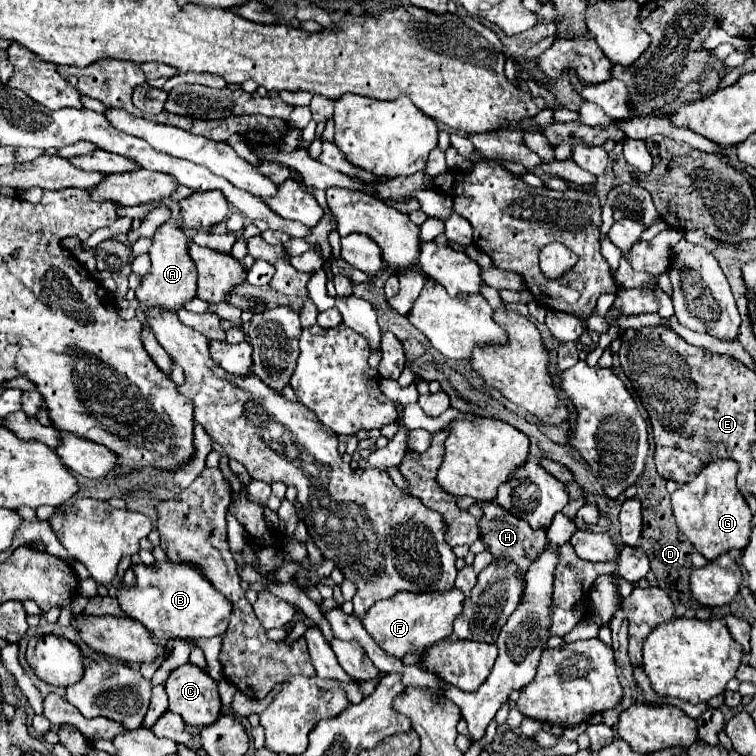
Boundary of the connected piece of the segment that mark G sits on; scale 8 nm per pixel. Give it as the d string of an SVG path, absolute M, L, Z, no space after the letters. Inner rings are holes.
M714 460L688 484L682 484L672 494L672 510L678 528L694 544L694 548L706 558L716 560L720 554L730 550L742 550L748 546L752 512L736 488L738 462L734 460Z

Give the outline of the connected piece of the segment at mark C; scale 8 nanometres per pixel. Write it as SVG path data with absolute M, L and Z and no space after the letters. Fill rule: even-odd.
M190 662L168 676L166 694L170 710L180 714L188 726L210 726L222 710L218 684Z

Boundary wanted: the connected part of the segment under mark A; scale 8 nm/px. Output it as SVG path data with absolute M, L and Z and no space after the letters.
M174 220L164 222L156 234L152 236L152 248L148 250L152 266L150 272L142 278L142 286L136 290L136 298L140 302L138 310L136 310L136 318L148 326L148 316L146 310L150 308L160 308L160 310L168 310L168 312L178 312L184 302L190 302L196 298L196 266L188 254L188 240L182 232L182 226Z

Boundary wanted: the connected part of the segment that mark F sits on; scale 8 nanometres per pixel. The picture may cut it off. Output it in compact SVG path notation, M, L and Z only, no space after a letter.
M456 588L436 594L400 592L388 600L378 600L374 606L370 606L360 622L384 652L396 658L404 658L410 652L424 650L426 646L448 638L452 634L452 624L462 610L462 602L464 594L460 594L460 590Z

